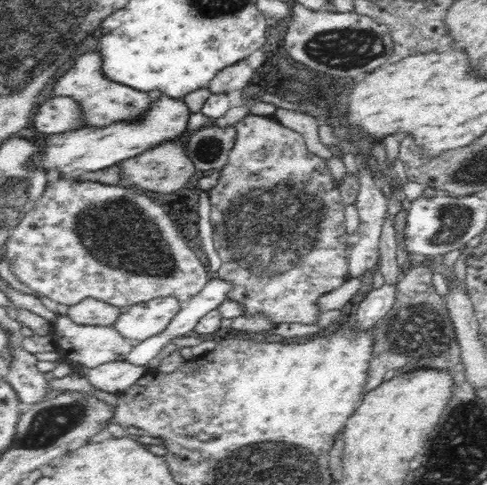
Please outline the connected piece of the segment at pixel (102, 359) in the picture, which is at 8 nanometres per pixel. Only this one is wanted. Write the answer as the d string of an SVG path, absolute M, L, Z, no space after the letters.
M58 315L53 322L54 328L51 337L55 343L56 353L61 363L80 364L85 368L96 368L101 364L125 360L132 351L133 342L126 340L113 326L83 326L75 324L68 315Z

